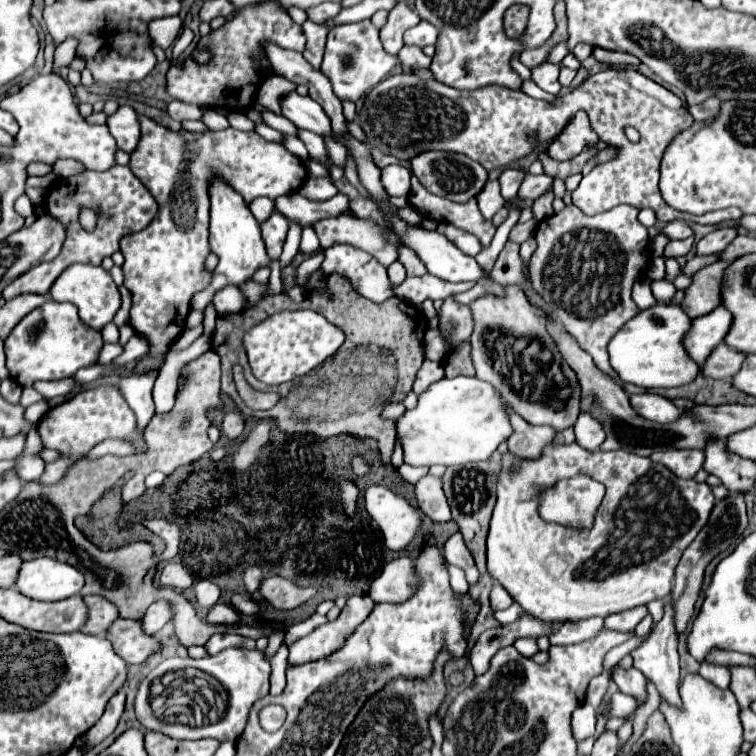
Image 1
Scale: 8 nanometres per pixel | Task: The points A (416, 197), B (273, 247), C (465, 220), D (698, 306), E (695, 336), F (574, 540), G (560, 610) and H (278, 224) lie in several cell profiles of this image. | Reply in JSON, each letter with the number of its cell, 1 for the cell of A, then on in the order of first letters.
{"A":1,"B":2,"C":1,"D":3,"E":4,"F":5,"G":5,"H":2}

